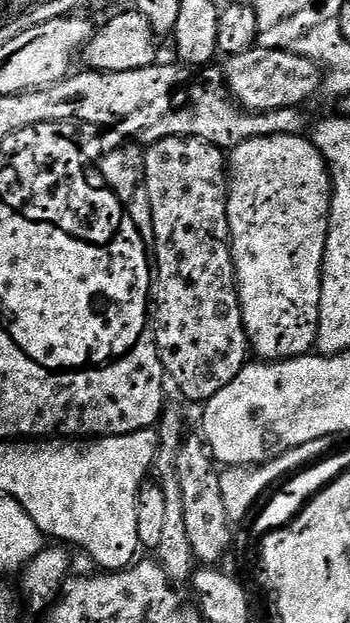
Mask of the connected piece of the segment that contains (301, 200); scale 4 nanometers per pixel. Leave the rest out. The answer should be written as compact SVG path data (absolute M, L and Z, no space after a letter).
M262 137L249 139L229 153L229 188L227 191L227 222L231 232L231 254L235 260L235 282L239 284L239 302L243 312L243 322L247 332L250 352L264 362L302 357L315 349L319 308L321 307L321 279L323 278L323 256L327 246L327 228L331 214L331 172L322 155L317 151L314 140L302 137Z

